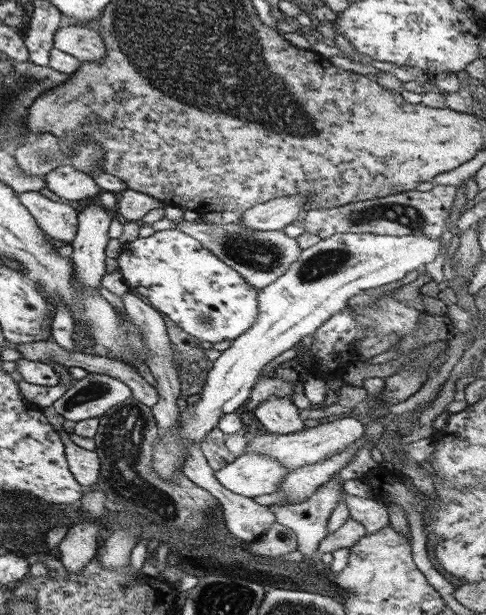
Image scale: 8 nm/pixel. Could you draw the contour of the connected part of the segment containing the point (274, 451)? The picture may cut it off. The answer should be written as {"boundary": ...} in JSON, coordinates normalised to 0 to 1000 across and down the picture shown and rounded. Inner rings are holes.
{"boundary":[[[710,678],[675,686],[663,693],[630,696],[615,704],[586,707],[545,706],[512,717],[506,722],[506,728],[502,728],[502,737],[523,737],[527,733],[527,737],[551,740],[551,743],[568,746],[580,759],[603,764],[667,748],[671,741],[683,741],[683,737],[716,728],[716,724],[751,709],[753,701],[747,693],[745,685],[737,680]]]}

